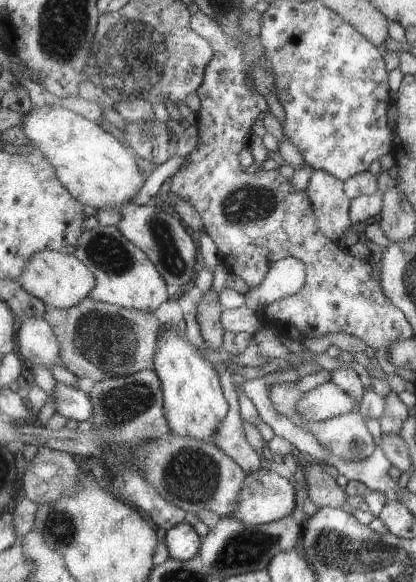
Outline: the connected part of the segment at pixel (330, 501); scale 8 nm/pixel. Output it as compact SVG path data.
M320 463L317 466L309 465L305 471L305 480L307 482L308 498L319 509L333 507L342 509L350 503L349 494L343 490L337 480L327 474L326 465Z

